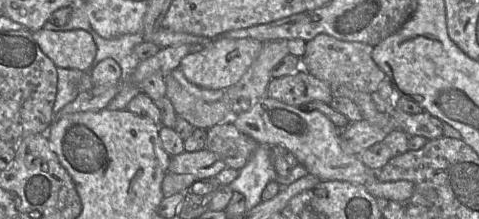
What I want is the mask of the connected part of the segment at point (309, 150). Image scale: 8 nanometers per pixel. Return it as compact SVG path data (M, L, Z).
M265 95L254 100L248 111L231 117L236 128L253 137L260 145L282 145L288 148L308 171L324 180L346 180L362 185L376 199L386 198L404 201L415 190L411 181L398 180L382 182L376 177L376 171L367 167L361 160L361 154L347 153L341 146L340 129L320 111L305 111Z

